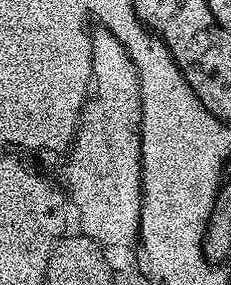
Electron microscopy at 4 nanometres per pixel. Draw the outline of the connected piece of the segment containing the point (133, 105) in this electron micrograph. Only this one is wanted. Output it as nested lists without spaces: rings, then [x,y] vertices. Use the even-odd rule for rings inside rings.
[[[108,30],[96,31],[91,34],[89,51],[89,74],[95,77],[95,90],[93,86],[93,96],[88,97],[83,107],[75,140],[66,155],[61,186],[74,213],[75,210],[79,213],[84,235],[104,248],[109,244],[135,246],[143,207],[141,84],[137,68],[121,40]]]

